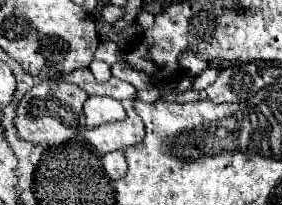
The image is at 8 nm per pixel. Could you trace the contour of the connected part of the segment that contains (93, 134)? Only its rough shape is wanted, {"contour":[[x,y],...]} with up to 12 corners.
{"contour":[[124,103],[128,119],[84,131],[84,139],[106,155],[138,145],[144,123],[134,103]]}

